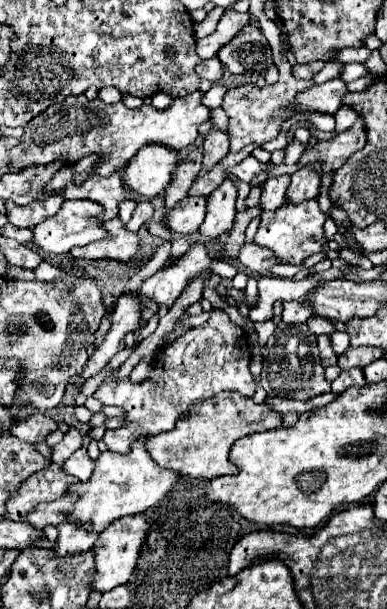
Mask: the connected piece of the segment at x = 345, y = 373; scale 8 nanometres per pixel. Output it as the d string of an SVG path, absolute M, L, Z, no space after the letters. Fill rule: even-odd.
M350 368L350 370L342 370L340 376L332 382L332 392L334 394L342 394L346 388L362 388L366 382L364 382L364 374L362 374L362 368Z

